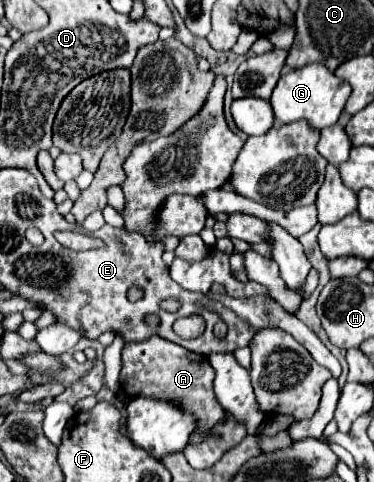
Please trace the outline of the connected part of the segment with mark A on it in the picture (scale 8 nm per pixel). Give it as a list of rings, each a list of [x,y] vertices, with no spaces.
[[[151,336],[145,342],[131,342],[131,344],[125,344],[123,348],[123,368],[121,368],[119,380],[127,396],[161,398],[161,400],[171,400],[181,404],[185,410],[197,416],[195,430],[203,428],[205,438],[225,416],[221,404],[213,394],[213,378],[215,378],[215,372],[205,356],[193,354],[161,336]]]

